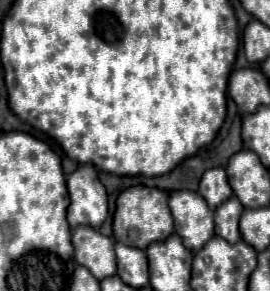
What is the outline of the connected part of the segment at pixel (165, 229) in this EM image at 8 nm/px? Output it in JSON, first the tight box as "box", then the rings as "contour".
{"box":[113,186,173,250],"contour":[[[133,186],[121,192],[121,196],[117,198],[117,210],[113,218],[115,240],[127,246],[135,246],[139,250],[145,250],[151,242],[163,242],[173,232],[173,216],[169,214],[167,198],[167,192],[147,186]]]}

